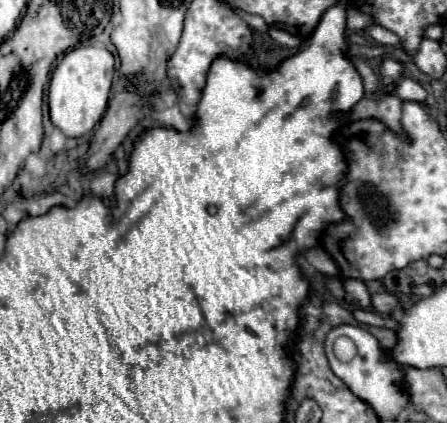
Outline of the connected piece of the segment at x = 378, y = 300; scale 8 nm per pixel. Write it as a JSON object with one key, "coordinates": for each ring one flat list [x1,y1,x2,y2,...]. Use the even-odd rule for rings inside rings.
{"coordinates":[[383,292,383,294,375,294,375,296,373,296,373,308,375,308,379,314,389,314,397,304,399,304,399,300,397,300,395,294]]}

